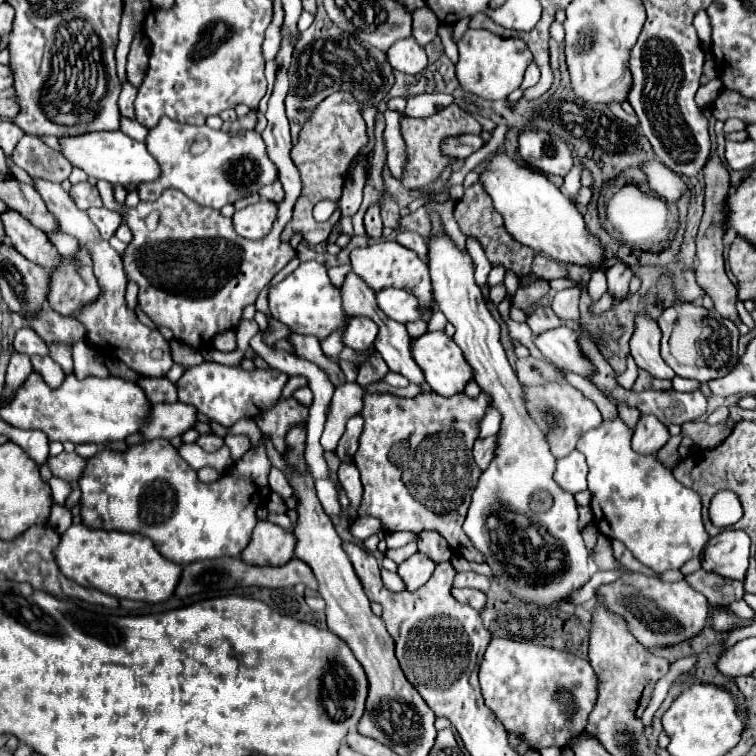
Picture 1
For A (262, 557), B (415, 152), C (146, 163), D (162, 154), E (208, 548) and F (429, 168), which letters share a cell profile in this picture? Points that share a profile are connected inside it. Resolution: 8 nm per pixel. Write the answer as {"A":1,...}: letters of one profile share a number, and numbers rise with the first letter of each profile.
{"A":1,"B":2,"C":3,"D":4,"E":5,"F":2}

